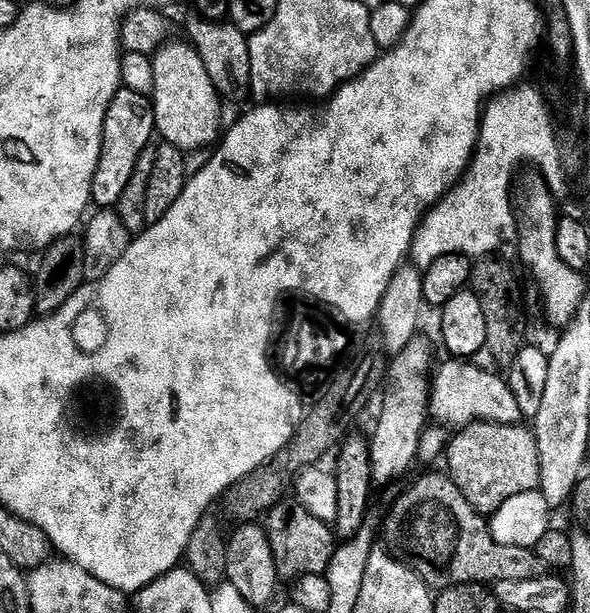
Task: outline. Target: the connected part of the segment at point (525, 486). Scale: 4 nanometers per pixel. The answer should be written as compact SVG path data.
M472 421L449 438L444 449L448 476L468 504L479 514L501 510L505 501L539 488L541 465L537 439L525 424L502 425L494 421Z

